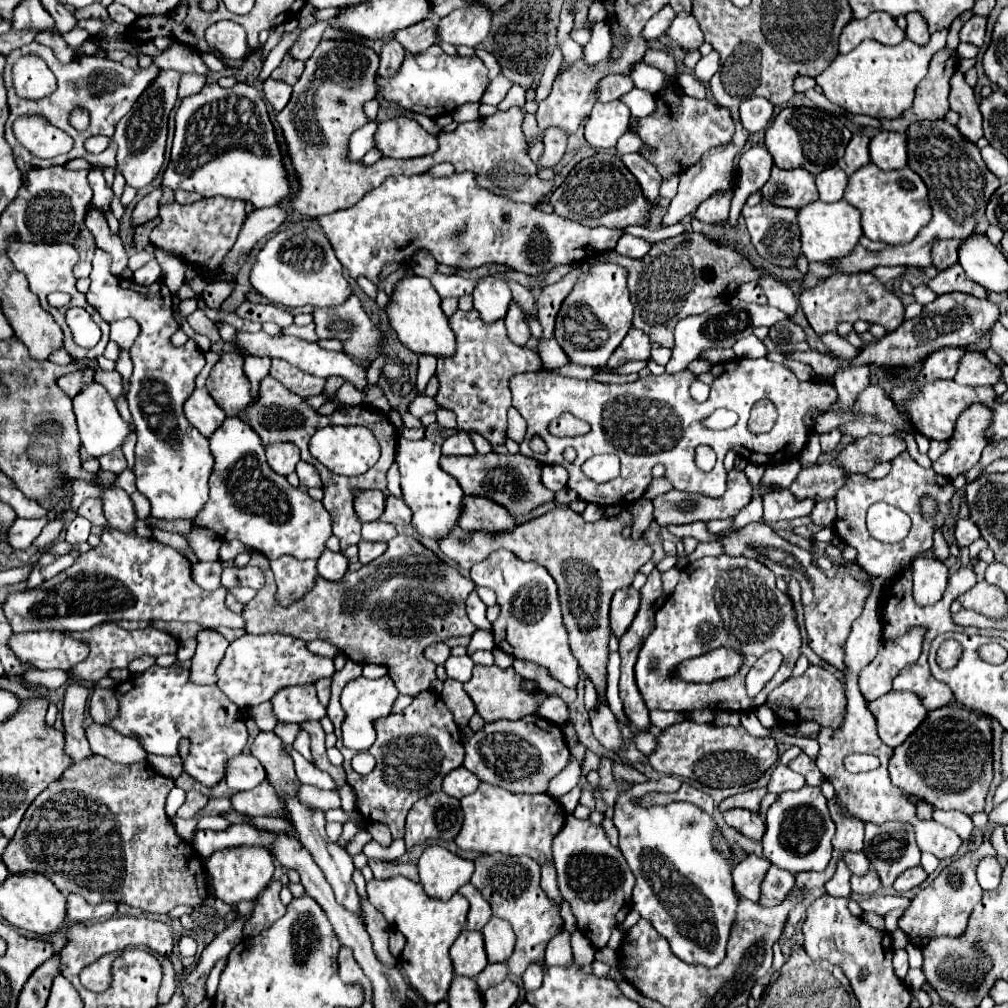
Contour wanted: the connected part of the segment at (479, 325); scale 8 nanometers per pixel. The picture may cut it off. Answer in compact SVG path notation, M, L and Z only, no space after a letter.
M457 310L457 314L449 318L449 324L457 338L457 350L449 358L439 358L437 362L435 376L439 380L439 392L435 398L443 408L457 414L461 430L475 430L491 444L503 444L507 410L511 406L509 378L523 372L535 372L535 368L541 370L543 362L537 352L515 346L507 338L503 322L483 324L477 310Z

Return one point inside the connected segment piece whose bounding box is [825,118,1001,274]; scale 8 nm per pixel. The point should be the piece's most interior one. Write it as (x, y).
(960, 185)

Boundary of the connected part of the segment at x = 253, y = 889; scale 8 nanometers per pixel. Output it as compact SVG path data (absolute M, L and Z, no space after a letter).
M229 848L229 850L213 852L207 858L205 866L213 878L215 896L231 906L257 900L273 878L273 858L263 848Z

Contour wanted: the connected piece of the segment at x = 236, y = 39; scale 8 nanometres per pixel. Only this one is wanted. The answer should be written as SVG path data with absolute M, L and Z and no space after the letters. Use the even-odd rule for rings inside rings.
M217 22L207 30L207 42L213 52L225 56L227 60L247 60L249 56L261 52L261 48L249 48L246 33L242 26L235 22Z

